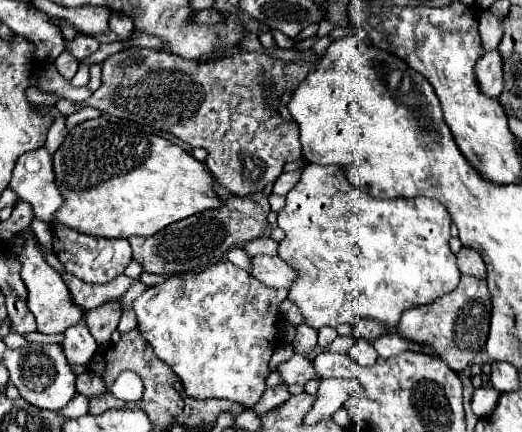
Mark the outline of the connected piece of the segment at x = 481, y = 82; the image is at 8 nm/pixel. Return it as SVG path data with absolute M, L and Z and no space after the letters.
M497 50L485 52L475 64L475 80L479 90L489 98L499 98L503 90L503 64Z

